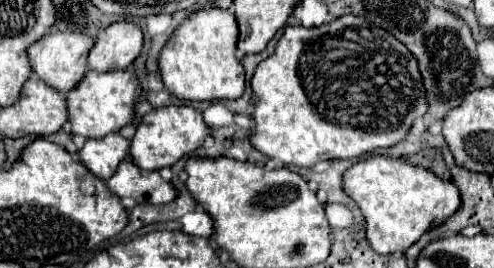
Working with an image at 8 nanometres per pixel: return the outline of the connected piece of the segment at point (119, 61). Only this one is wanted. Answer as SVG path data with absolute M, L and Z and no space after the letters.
M114 22L100 30L88 52L88 68L96 72L126 70L142 48L142 30L132 22Z

